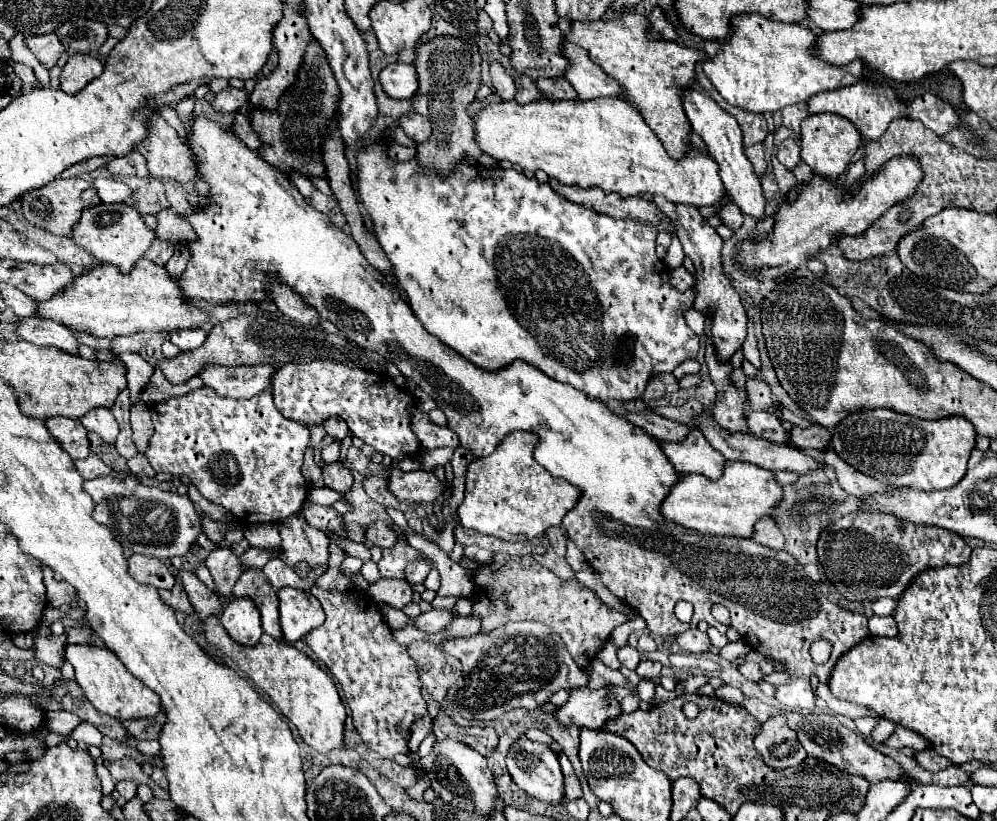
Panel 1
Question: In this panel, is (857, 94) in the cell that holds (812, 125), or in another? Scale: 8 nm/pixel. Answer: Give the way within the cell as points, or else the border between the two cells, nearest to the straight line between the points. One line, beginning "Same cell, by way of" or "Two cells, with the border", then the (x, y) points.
Two cells, with the border (809, 115), (820, 113), (838, 114), (853, 122), (864, 137)

